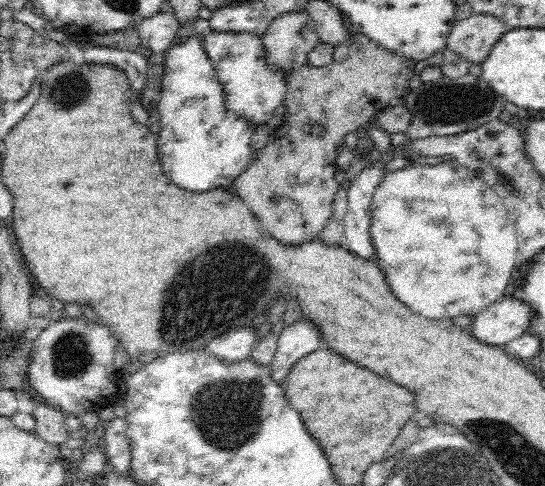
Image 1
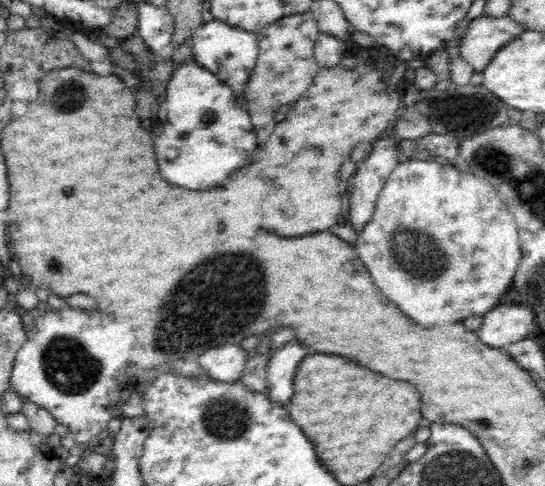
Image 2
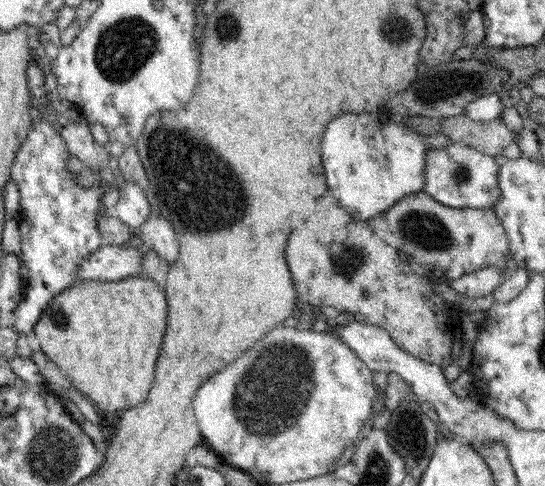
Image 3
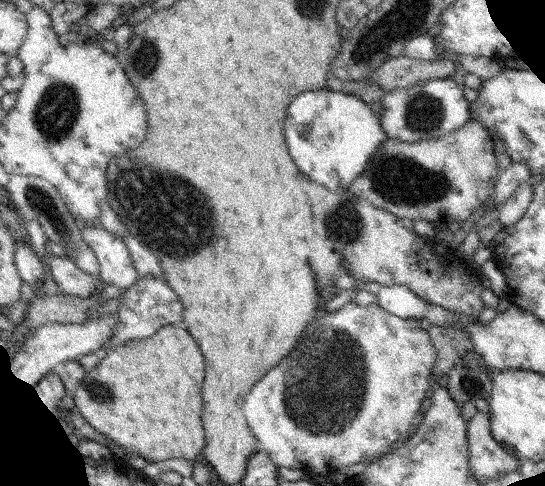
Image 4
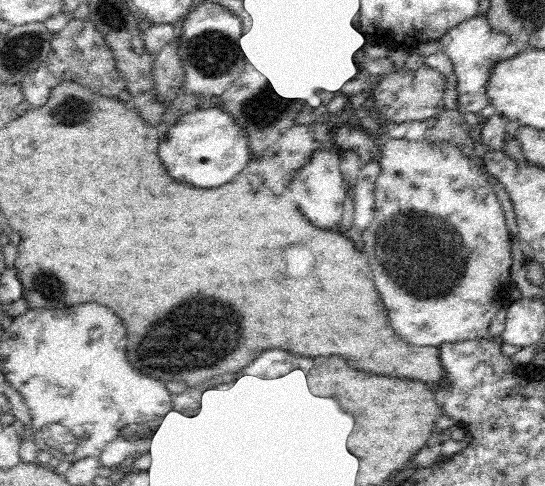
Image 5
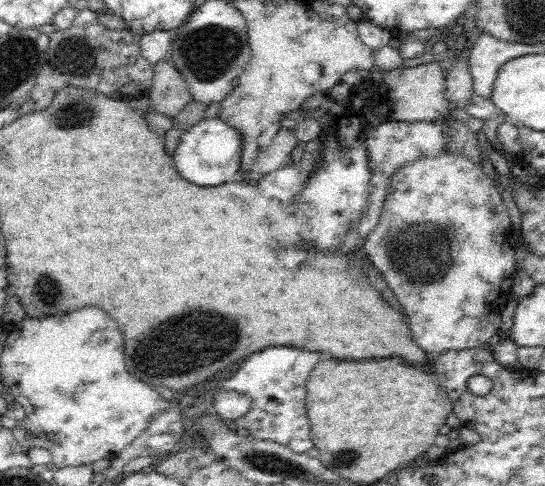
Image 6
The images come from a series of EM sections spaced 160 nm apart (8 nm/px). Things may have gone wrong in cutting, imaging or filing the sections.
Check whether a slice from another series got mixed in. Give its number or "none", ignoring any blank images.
none

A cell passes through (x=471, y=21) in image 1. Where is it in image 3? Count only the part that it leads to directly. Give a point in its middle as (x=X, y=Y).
(x=505, y=480)

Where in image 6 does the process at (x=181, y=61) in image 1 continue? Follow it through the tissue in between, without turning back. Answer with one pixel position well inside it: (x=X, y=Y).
(x=209, y=155)

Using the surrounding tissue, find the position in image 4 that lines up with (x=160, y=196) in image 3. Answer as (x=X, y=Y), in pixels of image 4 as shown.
(x=151, y=238)

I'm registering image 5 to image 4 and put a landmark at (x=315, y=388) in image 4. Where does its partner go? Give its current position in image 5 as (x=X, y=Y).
(x=422, y=266)

